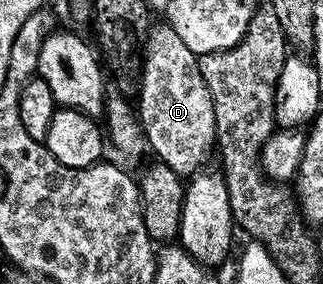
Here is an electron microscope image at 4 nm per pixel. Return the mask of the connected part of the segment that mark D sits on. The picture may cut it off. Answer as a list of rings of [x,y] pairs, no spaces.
[[[166,22],[147,31],[142,44],[142,74],[136,93],[136,118],[159,163],[168,166],[180,178],[199,171],[215,147],[215,106],[198,68],[198,56],[185,46]]]

